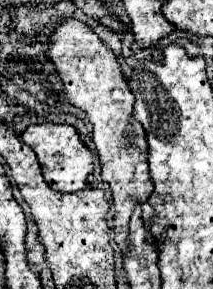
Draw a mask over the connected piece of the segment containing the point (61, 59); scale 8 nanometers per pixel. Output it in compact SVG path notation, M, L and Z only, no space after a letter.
M63 18L61 24L57 24L51 34L47 56L57 68L69 104L81 108L93 124L91 138L101 162L101 178L111 186L113 192L113 234L115 242L125 252L127 224L133 212L133 204L139 202L143 206L145 228L149 228L153 216L153 208L147 204L147 198L153 192L153 180L147 164L147 142L143 136L143 126L131 116L131 90L123 78L113 50L77 18Z

